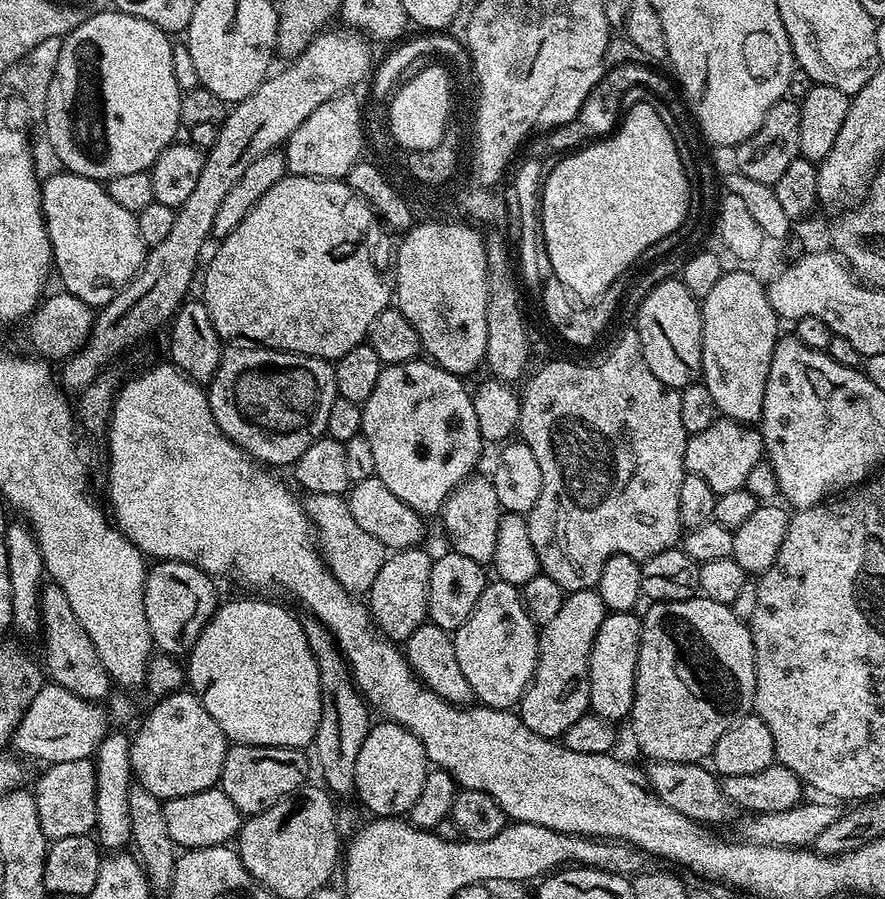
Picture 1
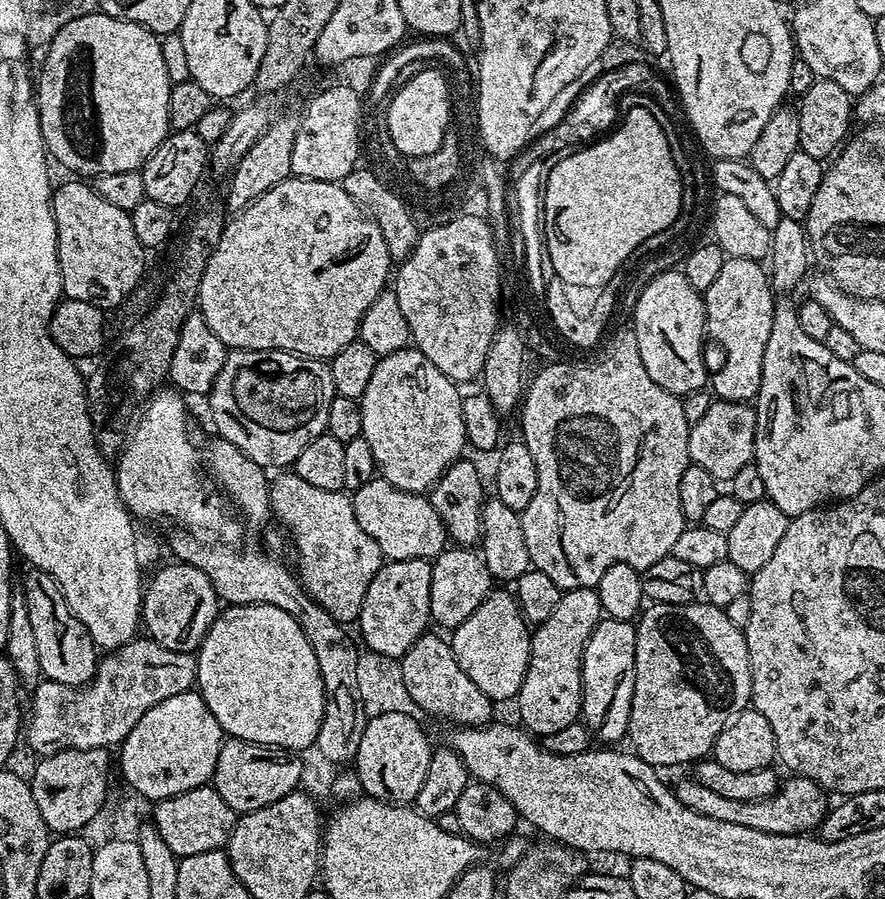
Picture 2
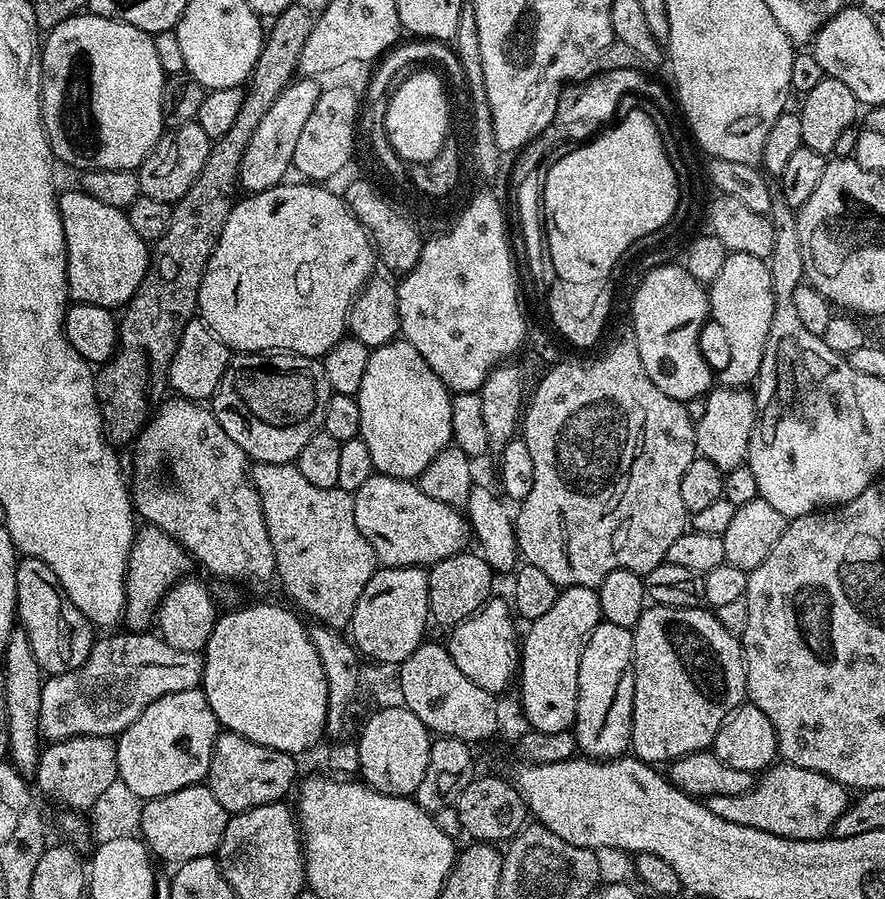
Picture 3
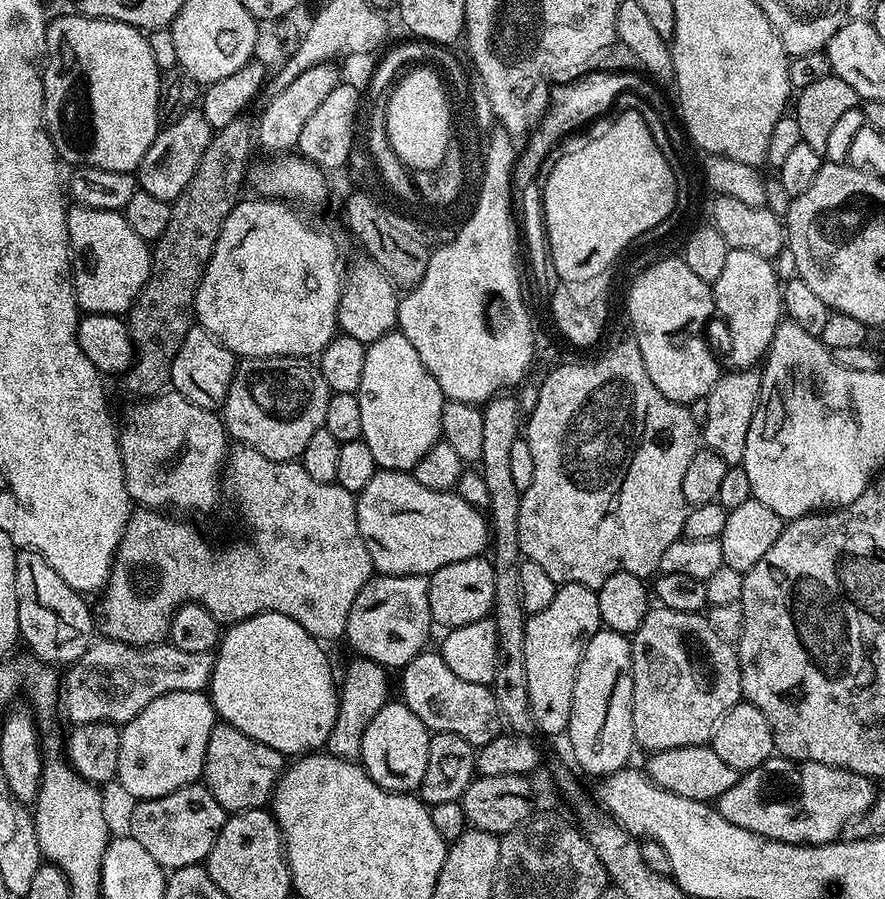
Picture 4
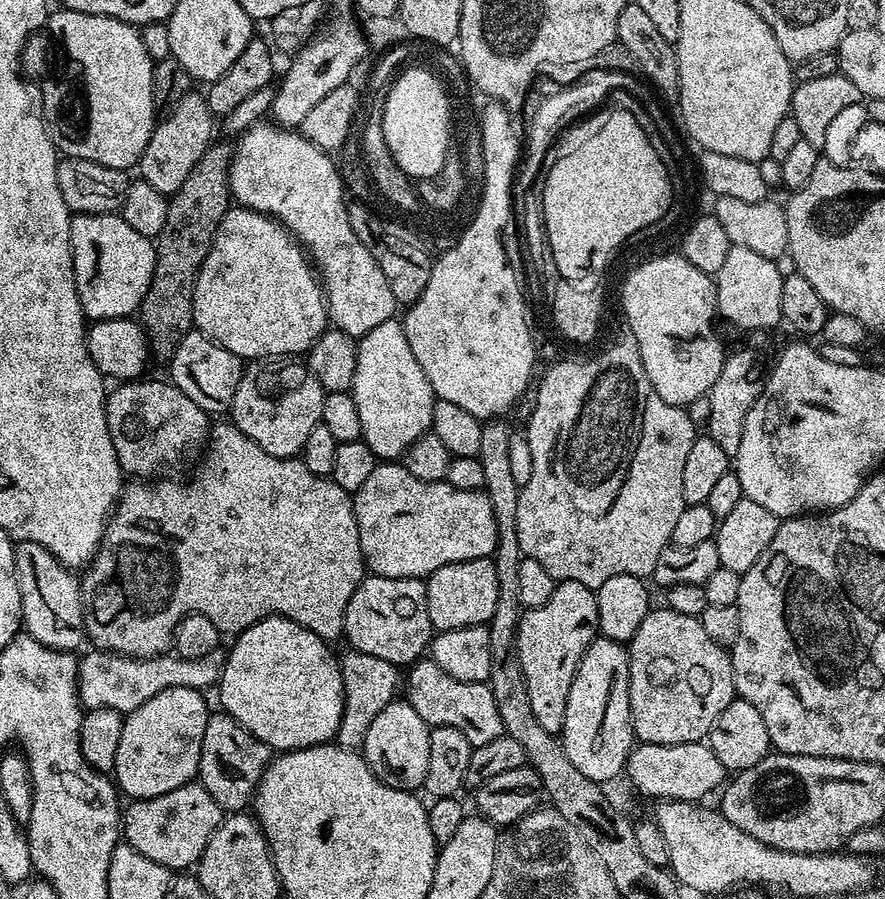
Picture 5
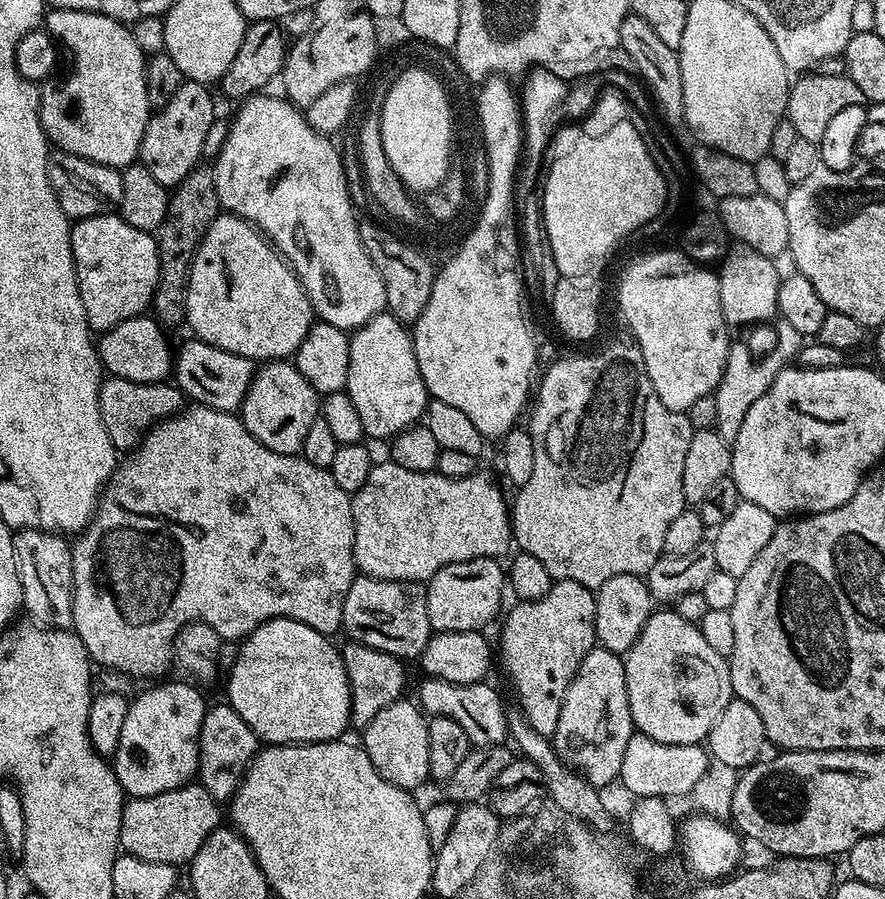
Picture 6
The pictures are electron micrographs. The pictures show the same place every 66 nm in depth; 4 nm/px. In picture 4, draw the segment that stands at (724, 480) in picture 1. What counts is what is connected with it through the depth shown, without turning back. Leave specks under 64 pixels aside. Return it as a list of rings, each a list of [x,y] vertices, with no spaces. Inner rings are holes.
[[[755,367],[728,370],[714,382],[706,398],[706,418],[702,425],[703,447],[710,449],[729,466],[736,466],[746,454],[746,434],[760,401],[760,372]]]

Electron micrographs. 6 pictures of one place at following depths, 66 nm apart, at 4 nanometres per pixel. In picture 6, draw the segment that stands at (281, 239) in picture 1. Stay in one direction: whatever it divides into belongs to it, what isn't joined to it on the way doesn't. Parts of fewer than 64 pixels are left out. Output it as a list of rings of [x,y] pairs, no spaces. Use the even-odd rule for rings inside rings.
[[[221,214],[217,216],[215,222],[208,227],[202,242],[196,248],[196,255],[192,258],[192,266],[188,270],[188,286],[184,298],[184,315],[186,317],[187,327],[192,327],[191,335],[198,340],[205,340],[208,344],[218,346],[222,350],[230,350],[230,354],[238,354],[250,358],[253,362],[271,362],[285,358],[295,357],[298,346],[302,338],[312,329],[314,323],[314,313],[312,304],[308,300],[307,294],[304,293],[304,287],[300,284],[300,279],[293,272],[291,264],[268,243],[263,232],[255,228],[241,216],[231,214]]]

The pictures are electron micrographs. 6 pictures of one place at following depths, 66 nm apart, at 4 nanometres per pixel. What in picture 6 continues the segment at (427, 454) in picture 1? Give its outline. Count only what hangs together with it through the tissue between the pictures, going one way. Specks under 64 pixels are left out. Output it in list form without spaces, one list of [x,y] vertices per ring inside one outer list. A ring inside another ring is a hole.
[[[379,312],[370,318],[370,322],[351,333],[346,391],[362,418],[365,437],[391,441],[423,417],[424,407],[428,405],[430,397],[418,370],[412,334],[391,312]]]

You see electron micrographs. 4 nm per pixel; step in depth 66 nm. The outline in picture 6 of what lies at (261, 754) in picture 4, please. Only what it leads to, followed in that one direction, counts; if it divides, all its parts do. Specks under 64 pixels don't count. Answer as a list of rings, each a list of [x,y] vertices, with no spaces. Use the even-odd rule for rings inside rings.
[[[220,702],[207,709],[202,718],[200,731],[200,766],[198,782],[218,802],[231,801],[232,795],[244,780],[248,765],[256,757],[258,741],[254,730],[238,718],[238,714],[226,702]]]

